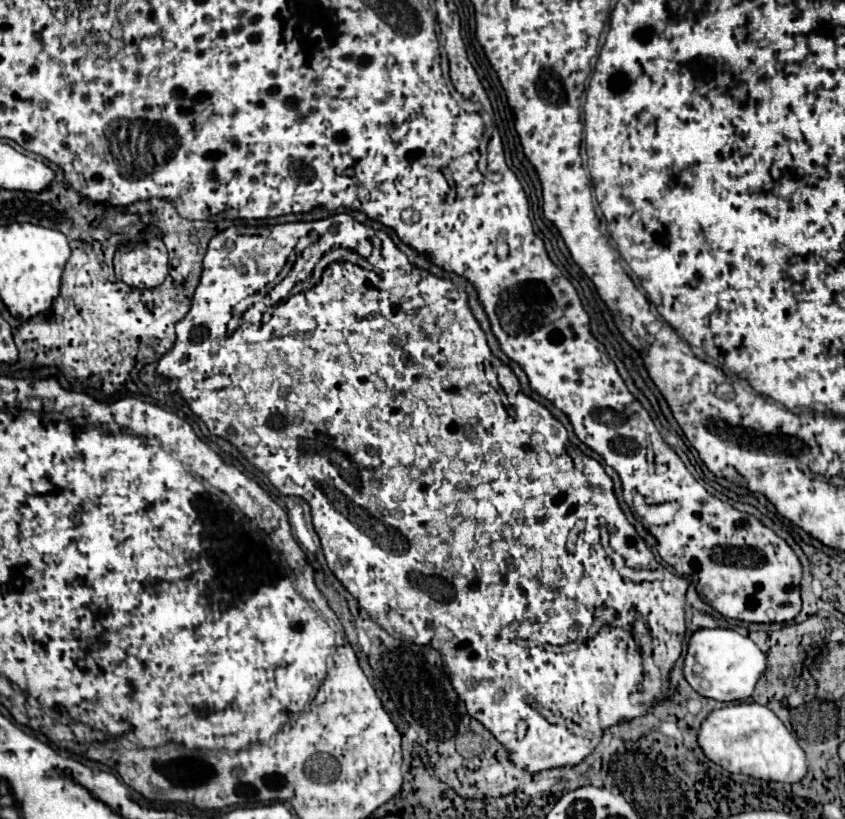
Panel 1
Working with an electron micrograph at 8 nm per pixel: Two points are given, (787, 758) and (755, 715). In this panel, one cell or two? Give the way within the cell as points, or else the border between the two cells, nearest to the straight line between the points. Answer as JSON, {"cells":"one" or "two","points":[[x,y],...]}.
{"cells":"one","points":[[766,738]]}

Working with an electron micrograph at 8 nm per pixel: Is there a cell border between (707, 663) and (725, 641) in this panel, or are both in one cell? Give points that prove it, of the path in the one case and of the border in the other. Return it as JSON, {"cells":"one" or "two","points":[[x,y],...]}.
{"cells":"one","points":[[718,652]]}

